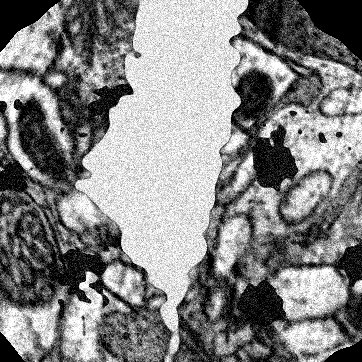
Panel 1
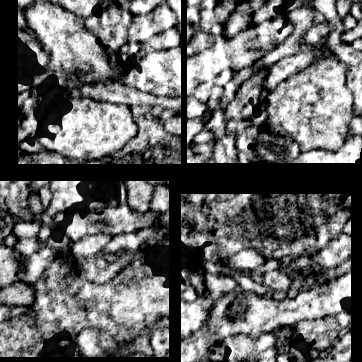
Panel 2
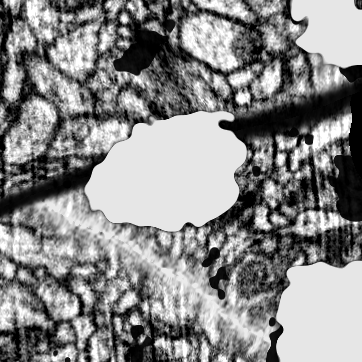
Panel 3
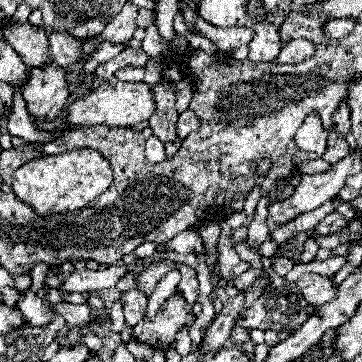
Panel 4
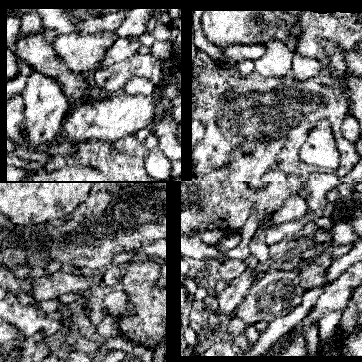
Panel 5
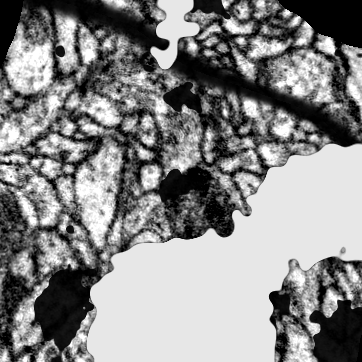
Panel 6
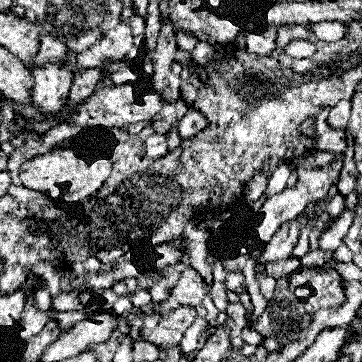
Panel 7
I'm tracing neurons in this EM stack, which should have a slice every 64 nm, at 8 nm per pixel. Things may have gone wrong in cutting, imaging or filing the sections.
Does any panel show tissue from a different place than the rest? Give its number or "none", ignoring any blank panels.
1

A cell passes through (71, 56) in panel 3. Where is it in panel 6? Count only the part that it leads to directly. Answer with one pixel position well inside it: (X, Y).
(22, 266)

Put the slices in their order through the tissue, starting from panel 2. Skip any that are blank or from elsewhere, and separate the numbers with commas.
2, 6, 7, 4, 5, 3

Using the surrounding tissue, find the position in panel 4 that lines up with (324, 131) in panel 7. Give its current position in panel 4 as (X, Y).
(328, 140)

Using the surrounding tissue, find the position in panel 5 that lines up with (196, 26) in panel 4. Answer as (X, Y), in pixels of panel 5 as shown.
(202, 36)

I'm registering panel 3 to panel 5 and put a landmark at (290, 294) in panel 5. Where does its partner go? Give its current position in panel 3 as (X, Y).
(268, 277)

